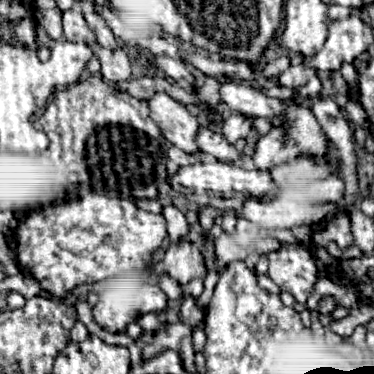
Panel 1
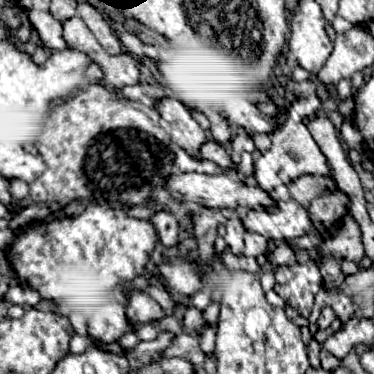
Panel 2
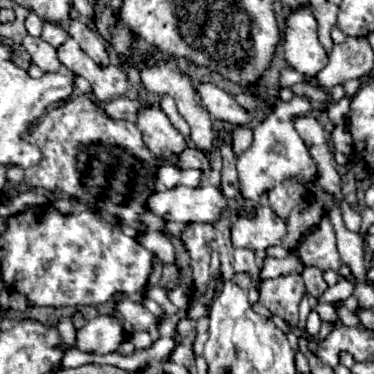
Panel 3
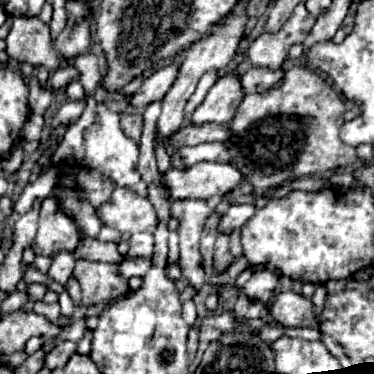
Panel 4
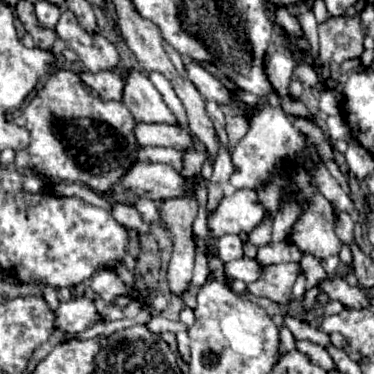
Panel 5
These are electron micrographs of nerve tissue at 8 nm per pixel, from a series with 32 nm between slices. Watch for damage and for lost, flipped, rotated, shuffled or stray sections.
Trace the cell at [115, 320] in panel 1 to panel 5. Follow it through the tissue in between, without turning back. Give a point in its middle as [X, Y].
[76, 317]

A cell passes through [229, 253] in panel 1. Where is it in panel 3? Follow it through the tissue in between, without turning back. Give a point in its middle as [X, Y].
[244, 281]

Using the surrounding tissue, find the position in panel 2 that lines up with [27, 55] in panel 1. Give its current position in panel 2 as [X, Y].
[23, 63]

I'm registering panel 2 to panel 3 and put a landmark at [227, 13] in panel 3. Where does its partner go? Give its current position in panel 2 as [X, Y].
[243, 17]

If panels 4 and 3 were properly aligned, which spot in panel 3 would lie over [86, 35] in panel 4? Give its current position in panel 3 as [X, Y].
[291, 49]

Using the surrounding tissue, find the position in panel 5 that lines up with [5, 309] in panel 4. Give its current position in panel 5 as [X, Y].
[368, 308]

